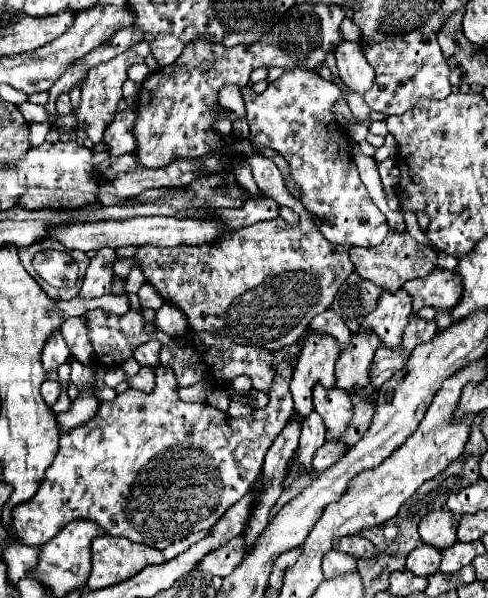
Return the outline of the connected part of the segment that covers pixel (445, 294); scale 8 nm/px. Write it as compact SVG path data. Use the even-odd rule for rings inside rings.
M441 267L423 279L403 283L403 289L413 297L413 311L421 307L433 307L437 311L451 309L459 301L459 291L463 291L459 275Z

